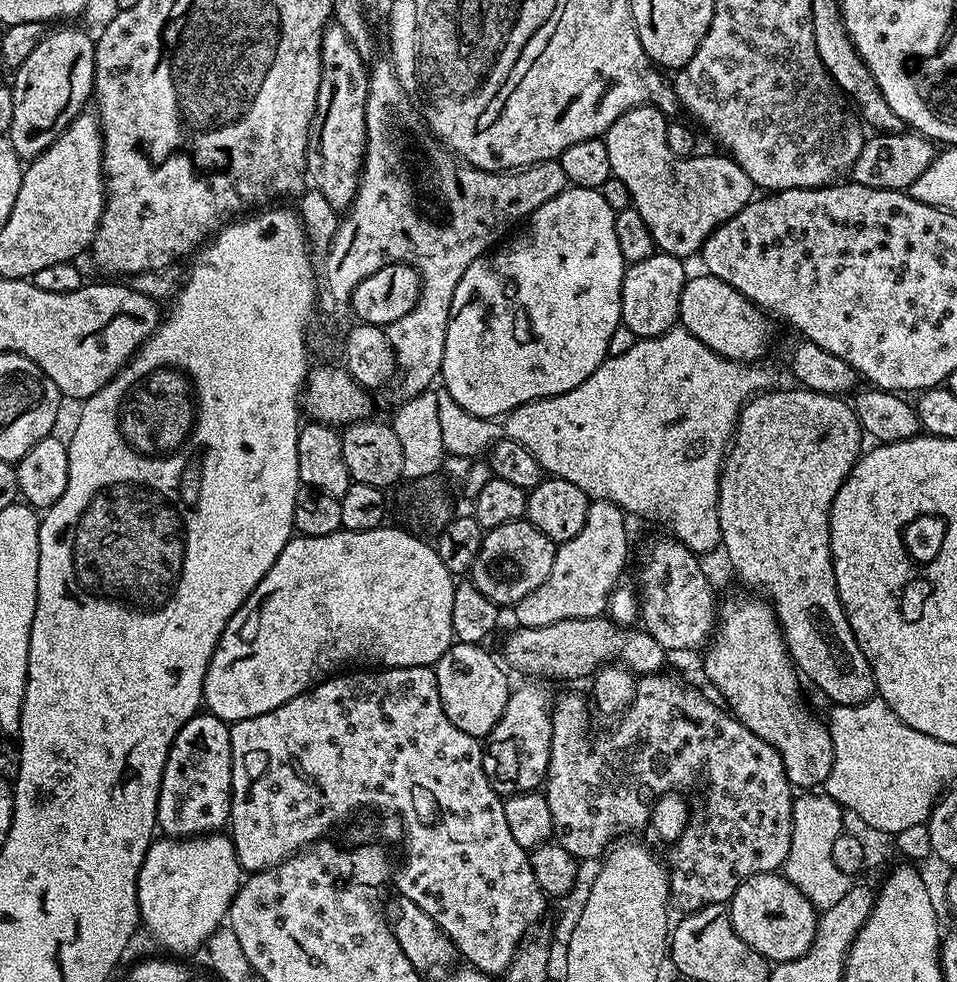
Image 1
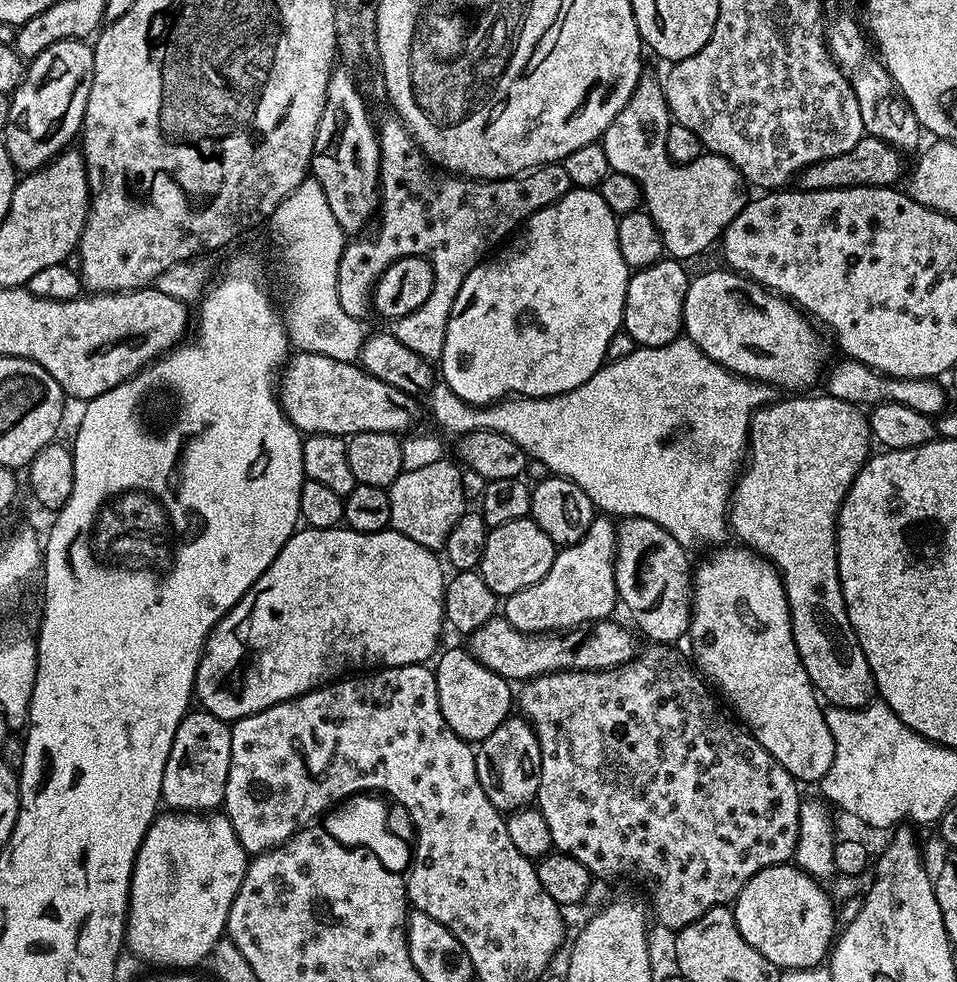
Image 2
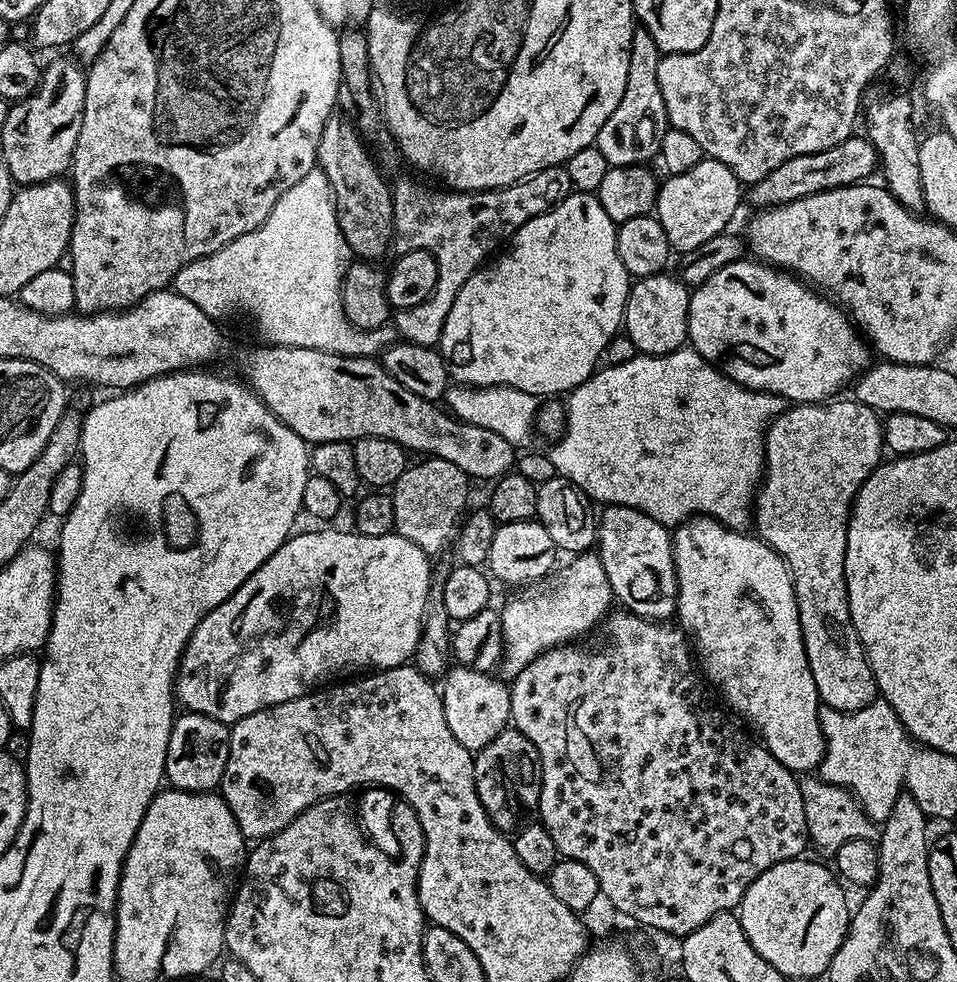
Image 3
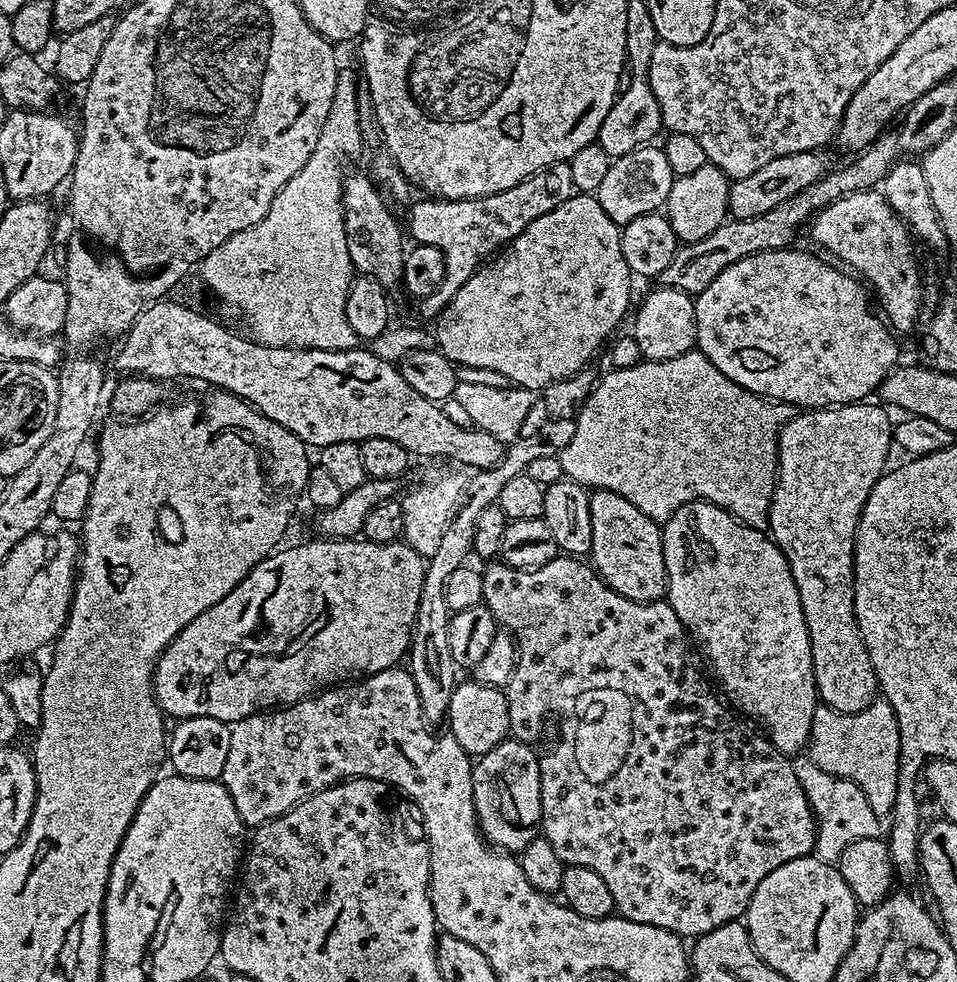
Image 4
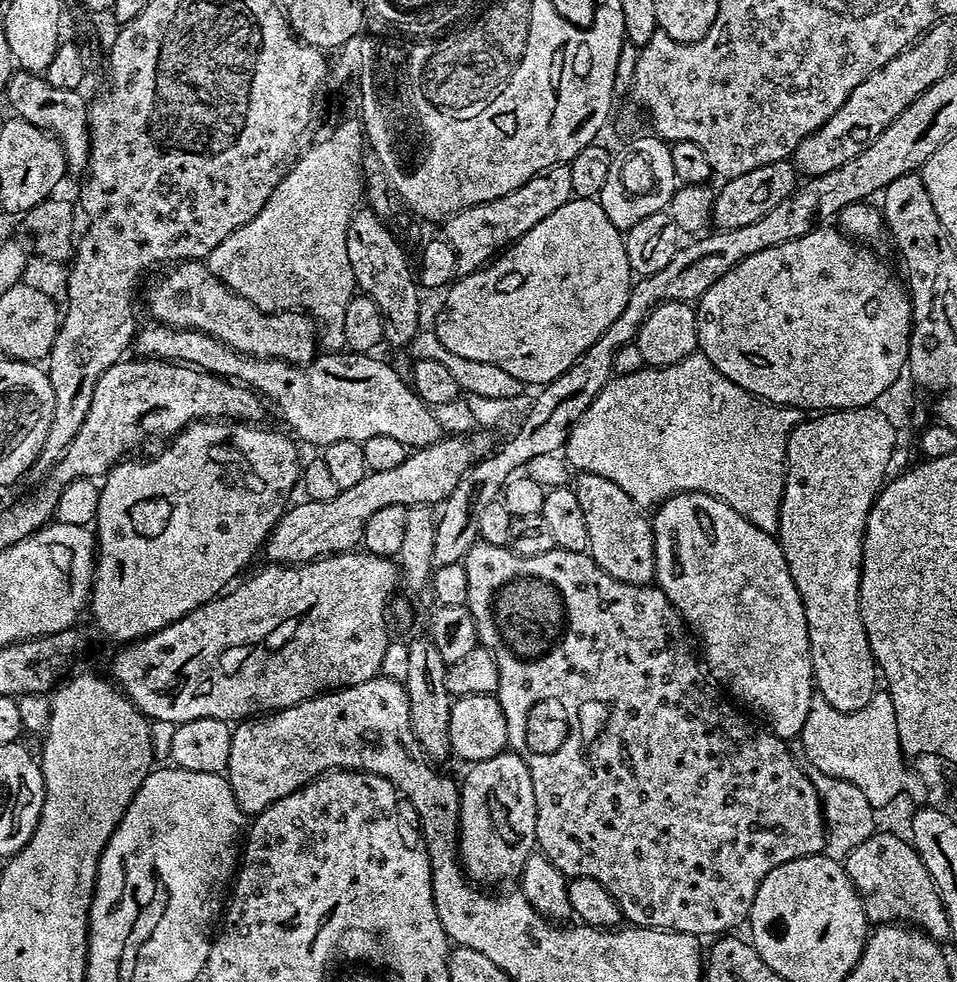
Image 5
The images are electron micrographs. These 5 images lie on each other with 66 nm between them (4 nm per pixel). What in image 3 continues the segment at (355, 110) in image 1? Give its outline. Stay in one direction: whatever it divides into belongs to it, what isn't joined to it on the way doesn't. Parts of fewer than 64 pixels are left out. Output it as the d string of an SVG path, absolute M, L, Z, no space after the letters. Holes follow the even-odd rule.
M333 114L326 122L326 126L322 130L322 138L318 142L318 154L316 155L316 163L319 171L326 174L326 178L330 182L330 190L332 191L332 205L336 207L336 217L338 218L338 226L344 235L344 242L348 246L349 253L353 257L363 258L368 262L376 262L376 259L387 250L393 247L394 233L392 231L392 190L389 181L384 181L385 173L380 165L372 159L360 135L357 132L355 123L351 119L348 120L340 114Z

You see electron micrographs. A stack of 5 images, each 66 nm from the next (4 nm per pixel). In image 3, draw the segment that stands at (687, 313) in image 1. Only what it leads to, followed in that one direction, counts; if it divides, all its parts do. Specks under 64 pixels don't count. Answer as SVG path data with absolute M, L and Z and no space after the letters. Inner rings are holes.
M741 258L722 266L706 282L695 285L688 307L688 338L691 347L711 364L718 365L743 388L773 392L798 404L828 402L869 367L870 344L852 323L849 313L799 276L771 264Z

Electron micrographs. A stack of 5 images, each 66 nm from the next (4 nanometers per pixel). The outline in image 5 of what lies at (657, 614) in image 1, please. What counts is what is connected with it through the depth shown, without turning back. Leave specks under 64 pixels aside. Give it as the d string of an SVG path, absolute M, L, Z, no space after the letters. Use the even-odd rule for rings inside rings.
M583 473L574 491L581 503L590 535L589 555L606 574L627 584L648 586L656 579L656 555L652 549L649 517L618 486L606 483L601 475Z

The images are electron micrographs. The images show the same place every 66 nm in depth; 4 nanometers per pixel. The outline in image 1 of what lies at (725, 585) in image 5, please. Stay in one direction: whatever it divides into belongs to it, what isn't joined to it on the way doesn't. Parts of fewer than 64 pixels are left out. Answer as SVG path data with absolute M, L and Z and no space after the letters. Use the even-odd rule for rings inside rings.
M744 595L748 596L732 596L719 605L718 635L707 645L704 672L720 691L727 711L778 750L793 789L815 789L823 785L834 762L832 735L823 719L815 720L800 705L801 677L788 655L772 605L759 595Z

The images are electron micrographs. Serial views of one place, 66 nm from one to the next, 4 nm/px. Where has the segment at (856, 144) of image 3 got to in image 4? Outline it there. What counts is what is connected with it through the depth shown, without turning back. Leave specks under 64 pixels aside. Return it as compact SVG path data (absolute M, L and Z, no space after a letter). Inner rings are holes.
M828 150L799 152L774 158L774 162L766 162L762 170L754 170L754 174L746 178L731 181L728 189L728 210L731 219L758 218L766 214L766 210L774 210L774 206L786 202L786 198L794 198L794 194L802 194L806 186L814 186L814 182L818 182L833 171L833 168L832 156Z

